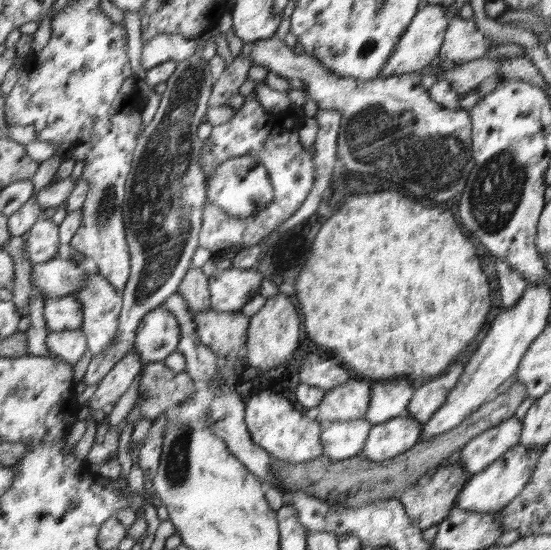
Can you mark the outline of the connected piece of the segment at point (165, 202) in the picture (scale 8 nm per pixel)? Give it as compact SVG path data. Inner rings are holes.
M199 52L192 59L179 62L176 74L167 83L161 106L140 137L135 166L127 183L125 212L133 268L123 293L125 300L117 339L104 353L95 356L83 387L99 385L132 352L143 319L179 293L201 248L209 184L203 168L205 141L200 139L198 129L211 107L216 77L211 63Z

